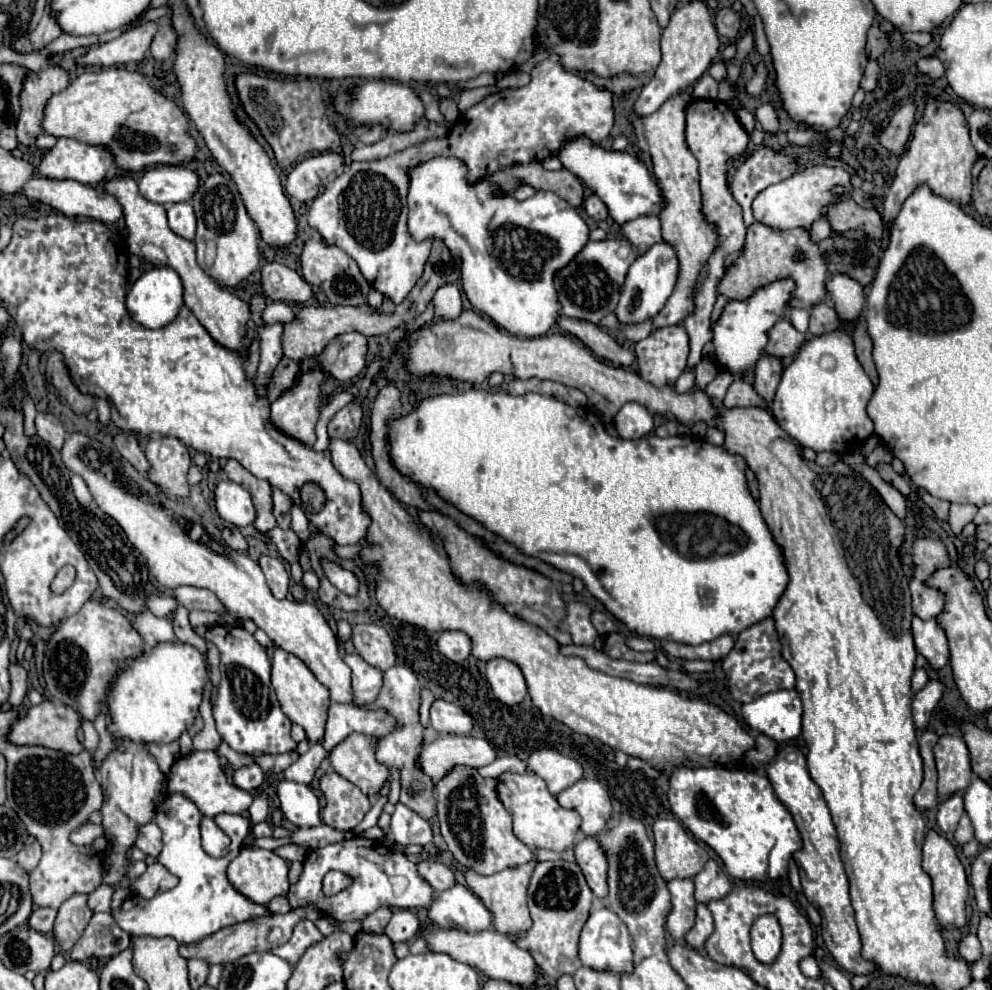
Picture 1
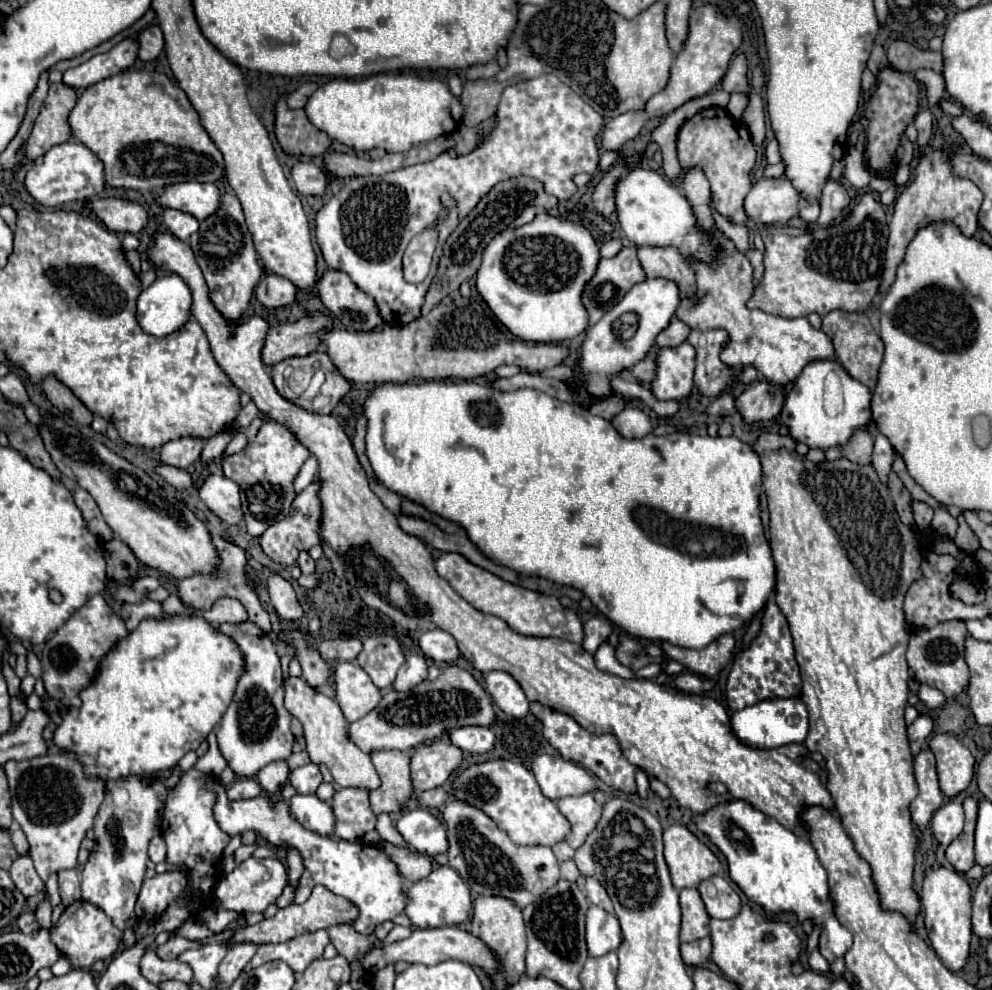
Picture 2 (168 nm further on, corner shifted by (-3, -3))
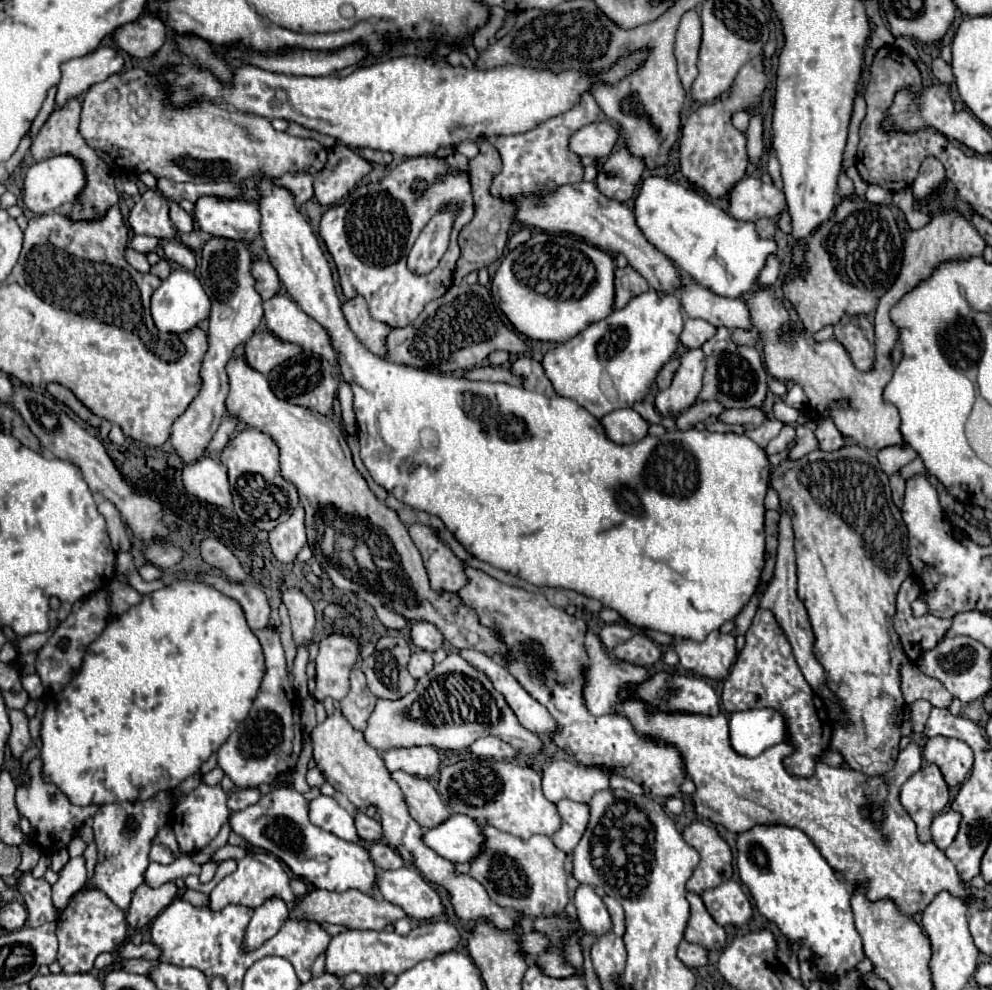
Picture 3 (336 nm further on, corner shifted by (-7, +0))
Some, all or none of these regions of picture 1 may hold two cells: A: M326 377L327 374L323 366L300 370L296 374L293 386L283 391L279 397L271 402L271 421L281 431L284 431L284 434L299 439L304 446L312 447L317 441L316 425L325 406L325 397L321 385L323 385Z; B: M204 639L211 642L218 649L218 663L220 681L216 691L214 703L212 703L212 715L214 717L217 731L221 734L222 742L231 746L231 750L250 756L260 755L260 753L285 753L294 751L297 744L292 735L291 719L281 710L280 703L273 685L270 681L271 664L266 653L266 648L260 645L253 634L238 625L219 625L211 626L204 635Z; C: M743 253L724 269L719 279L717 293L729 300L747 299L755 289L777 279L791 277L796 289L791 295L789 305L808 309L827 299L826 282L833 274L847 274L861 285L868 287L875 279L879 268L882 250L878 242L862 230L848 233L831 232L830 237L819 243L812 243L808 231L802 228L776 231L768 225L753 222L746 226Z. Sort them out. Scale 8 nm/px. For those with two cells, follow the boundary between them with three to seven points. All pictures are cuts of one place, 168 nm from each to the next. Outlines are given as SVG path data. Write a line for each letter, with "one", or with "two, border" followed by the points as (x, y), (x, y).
A: one
B: one
C: one

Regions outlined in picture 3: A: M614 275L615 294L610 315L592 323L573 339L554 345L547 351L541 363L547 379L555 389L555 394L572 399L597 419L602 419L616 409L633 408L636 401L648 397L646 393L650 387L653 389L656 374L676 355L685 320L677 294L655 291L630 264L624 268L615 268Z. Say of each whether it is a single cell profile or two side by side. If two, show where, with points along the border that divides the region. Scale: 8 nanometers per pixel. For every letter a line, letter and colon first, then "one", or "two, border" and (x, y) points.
A: two, border (651, 288), (635, 295), (622, 308), (613, 310)

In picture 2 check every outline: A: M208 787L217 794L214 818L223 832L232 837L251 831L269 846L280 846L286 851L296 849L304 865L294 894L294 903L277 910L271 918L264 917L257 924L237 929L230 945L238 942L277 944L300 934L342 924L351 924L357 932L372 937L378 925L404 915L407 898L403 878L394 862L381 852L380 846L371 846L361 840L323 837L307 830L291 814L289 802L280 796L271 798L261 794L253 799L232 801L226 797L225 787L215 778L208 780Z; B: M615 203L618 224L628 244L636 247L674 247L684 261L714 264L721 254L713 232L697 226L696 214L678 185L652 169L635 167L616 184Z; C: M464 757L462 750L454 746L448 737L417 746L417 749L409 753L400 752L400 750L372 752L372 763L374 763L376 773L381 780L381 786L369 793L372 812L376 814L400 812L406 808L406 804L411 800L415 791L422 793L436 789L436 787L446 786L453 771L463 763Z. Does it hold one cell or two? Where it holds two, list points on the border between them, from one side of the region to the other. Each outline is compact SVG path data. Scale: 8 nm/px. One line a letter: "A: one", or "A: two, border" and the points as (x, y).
A: two, border (294, 903), (301, 903), (317, 884), (324, 885), (357, 907), (358, 914), (352, 924)
B: one
C: two, border (411, 752), (409, 762), (410, 781), (415, 790)

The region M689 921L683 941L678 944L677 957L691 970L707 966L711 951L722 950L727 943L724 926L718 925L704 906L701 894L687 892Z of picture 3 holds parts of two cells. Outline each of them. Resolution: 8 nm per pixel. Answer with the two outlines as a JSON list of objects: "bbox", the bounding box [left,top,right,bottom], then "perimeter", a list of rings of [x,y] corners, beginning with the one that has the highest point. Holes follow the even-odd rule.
[{"bbox":[683,892,727,951],"perimeter":[[[687,892],[686,900],[689,903],[690,916],[683,940],[703,945],[710,951],[721,951],[727,943],[724,926],[718,925],[708,913],[701,894]]]},{"bbox":[677,940,710,971],"perimeter":[[[683,940],[678,944],[677,957],[686,967],[695,971],[707,966],[710,952],[703,945],[689,943]]]}]

